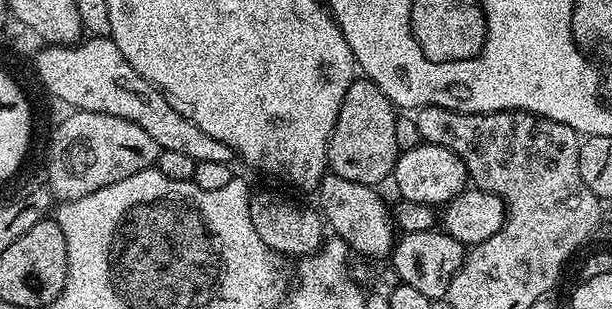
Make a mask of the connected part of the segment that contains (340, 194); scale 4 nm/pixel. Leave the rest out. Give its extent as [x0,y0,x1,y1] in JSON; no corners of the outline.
[316,173,396,259]

